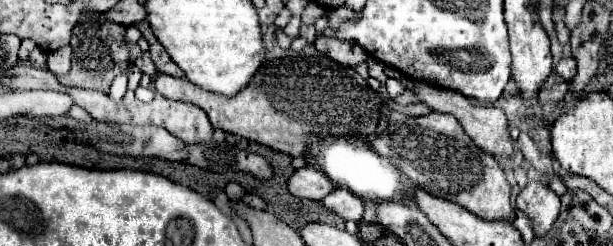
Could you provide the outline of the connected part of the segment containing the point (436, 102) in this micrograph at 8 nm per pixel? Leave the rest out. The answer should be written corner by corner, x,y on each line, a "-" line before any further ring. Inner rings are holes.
384,65
384,73
388,77
394,77
394,79
400,79
400,83
412,91
414,95
418,95
420,103
428,105
432,111
440,111
440,113
452,113
458,123
464,127
464,131
470,135
470,139
480,147
484,149
486,153
492,153
494,157
498,155
504,155
504,157
512,157
514,155
514,145
512,145
512,139
510,139
510,131
508,131
508,121
506,121
506,115
500,107
496,105
476,105
470,97
464,97
462,93
454,93
450,89
442,89
438,85
430,85
430,83
422,83
422,81
412,81
410,77
406,79
402,73
398,73
398,69
394,67
388,67

